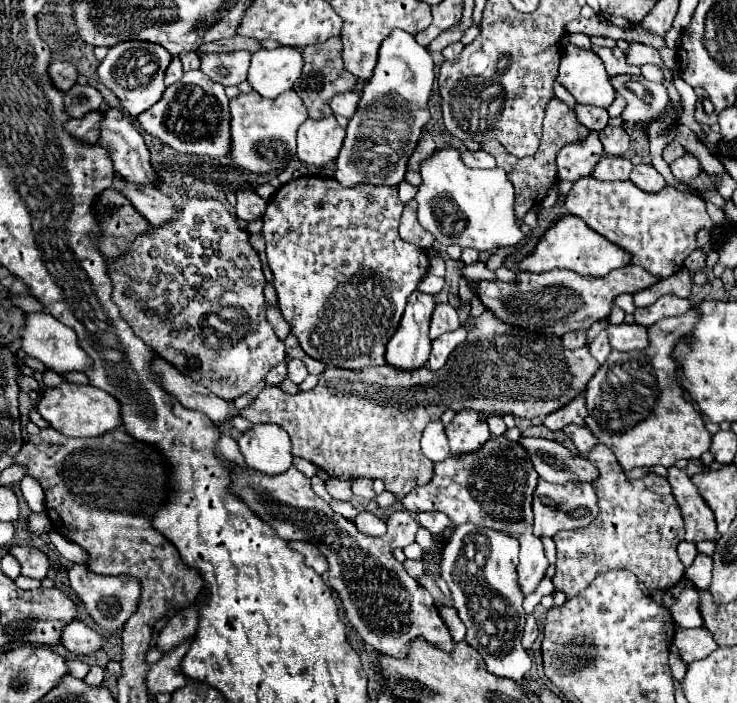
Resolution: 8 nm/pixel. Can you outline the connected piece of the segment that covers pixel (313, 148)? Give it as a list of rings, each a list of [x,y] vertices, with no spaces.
[[[335,116],[321,120],[307,118],[297,130],[297,156],[301,162],[325,166],[337,158],[343,138],[345,130],[337,124]]]

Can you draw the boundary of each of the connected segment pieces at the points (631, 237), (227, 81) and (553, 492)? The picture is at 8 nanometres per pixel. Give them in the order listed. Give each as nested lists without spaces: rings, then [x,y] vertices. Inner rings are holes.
[[[587,176],[573,184],[565,206],[573,216],[583,218],[589,228],[627,250],[633,256],[633,264],[659,278],[669,278],[683,268],[685,258],[697,250],[695,236],[701,228],[715,230],[715,224],[705,212],[705,202],[699,196],[677,192],[671,186],[649,194],[633,182],[601,182]]]
[[[231,52],[231,54],[199,54],[201,72],[205,72],[213,82],[223,86],[239,86],[247,80],[249,70],[249,52]]]
[[[539,480],[535,494],[533,494],[533,512],[535,512],[535,536],[555,536],[561,530],[575,530],[585,528],[597,516],[597,494],[591,484],[587,482],[567,482],[567,484],[551,484]]]

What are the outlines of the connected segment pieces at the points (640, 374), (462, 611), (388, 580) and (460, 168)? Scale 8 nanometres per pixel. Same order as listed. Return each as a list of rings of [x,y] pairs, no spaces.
[[[691,308],[683,316],[663,318],[649,326],[649,348],[637,352],[617,352],[613,350],[605,364],[597,370],[597,374],[587,384],[585,400],[587,400],[587,428],[595,434],[595,438],[605,444],[619,460],[625,470],[633,468],[651,468],[655,464],[663,464],[665,468],[673,466],[677,460],[697,460],[711,446],[711,434],[707,432],[701,414],[693,408],[689,400],[685,400],[683,390],[677,378],[677,364],[671,358],[673,344],[685,336],[693,324],[699,320],[695,310]]]
[[[467,522],[457,526],[445,542],[441,576],[451,590],[459,618],[467,626],[465,642],[483,656],[491,674],[521,684],[519,680],[523,680],[531,668],[531,658],[521,646],[525,610],[521,606],[523,592],[517,584],[517,554],[519,544],[515,538]]]
[[[235,466],[229,468],[233,470],[231,490],[237,492],[237,496],[241,496],[259,518],[271,524],[283,540],[305,540],[325,554],[329,562],[329,586],[339,594],[349,622],[365,644],[373,646],[379,654],[399,660],[405,660],[411,642],[417,638],[423,638],[443,652],[453,652],[455,642],[441,620],[431,594],[411,578],[403,564],[393,556],[395,548],[415,542],[419,524],[407,510],[391,512],[387,534],[373,538],[361,534],[347,518],[335,514],[331,506],[311,490],[309,478],[305,478],[295,466],[279,476],[261,474],[257,470],[243,472]]]
[[[443,148],[421,164],[421,176],[423,184],[415,196],[419,204],[419,224],[429,230],[441,246],[457,244],[461,248],[475,248],[477,252],[491,252],[493,248],[515,246],[523,238],[513,210],[513,184],[501,168],[467,168],[455,148]]]

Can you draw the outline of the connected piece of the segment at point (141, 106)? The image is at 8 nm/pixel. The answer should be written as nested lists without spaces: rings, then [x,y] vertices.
[[[127,40],[125,44],[117,44],[109,48],[109,54],[99,64],[97,74],[101,82],[119,96],[127,112],[131,116],[139,116],[141,112],[157,104],[157,100],[161,100],[165,92],[163,76],[165,76],[165,68],[169,66],[171,58],[173,56],[169,56],[169,52],[161,48],[159,44],[145,44],[145,40]]]

